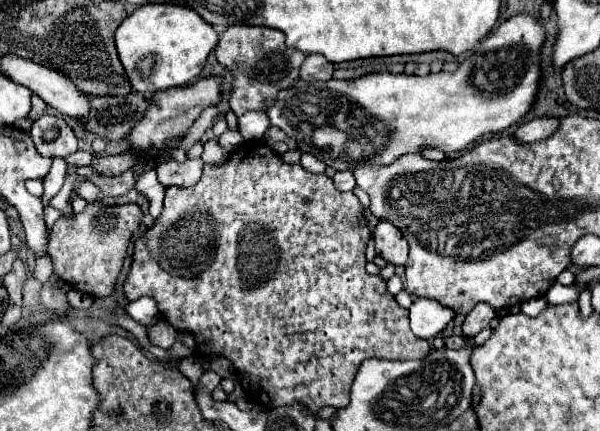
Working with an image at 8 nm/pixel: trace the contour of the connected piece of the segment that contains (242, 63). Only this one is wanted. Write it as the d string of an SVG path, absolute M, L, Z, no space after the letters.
M229 26L215 48L217 62L229 66L235 74L235 84L231 92L231 110L241 116L249 110L261 110L263 102L271 102L281 88L289 88L299 78L299 64L305 60L305 54L287 48L283 34L267 26Z

